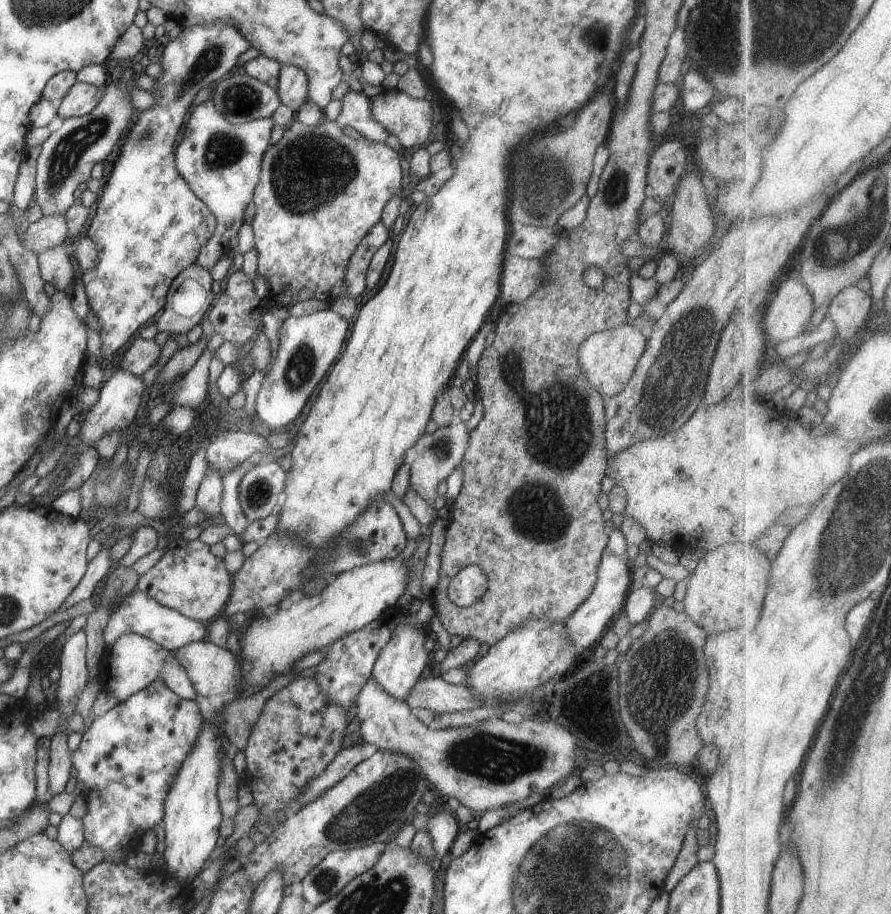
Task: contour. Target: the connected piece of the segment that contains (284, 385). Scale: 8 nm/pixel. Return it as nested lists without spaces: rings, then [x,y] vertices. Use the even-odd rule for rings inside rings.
[[[331,308],[286,319],[278,329],[279,344],[273,351],[272,362],[265,368],[257,397],[256,419],[265,422],[269,428],[282,428],[292,422],[304,410],[318,382],[328,374],[330,366],[342,352],[348,328],[348,321]]]

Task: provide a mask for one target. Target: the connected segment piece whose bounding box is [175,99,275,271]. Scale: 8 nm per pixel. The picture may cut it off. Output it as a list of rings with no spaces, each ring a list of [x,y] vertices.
[[[212,99],[194,106],[182,142],[175,152],[178,172],[190,185],[194,194],[214,214],[216,225],[210,240],[198,254],[198,266],[209,271],[224,256],[230,255],[230,240],[236,237],[244,224],[246,206],[253,201],[260,180],[261,160],[270,144],[275,122],[272,117],[259,118],[247,123],[231,123],[218,112]]]

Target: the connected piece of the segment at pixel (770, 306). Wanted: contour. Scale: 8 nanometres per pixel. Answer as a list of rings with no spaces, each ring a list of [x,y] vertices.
[[[796,277],[773,288],[767,300],[765,331],[773,347],[808,332],[816,310],[809,286]]]

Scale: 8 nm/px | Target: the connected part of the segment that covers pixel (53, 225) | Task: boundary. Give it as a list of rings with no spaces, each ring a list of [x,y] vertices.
[[[65,215],[43,216],[29,224],[22,236],[24,246],[36,254],[69,242],[69,230]]]

